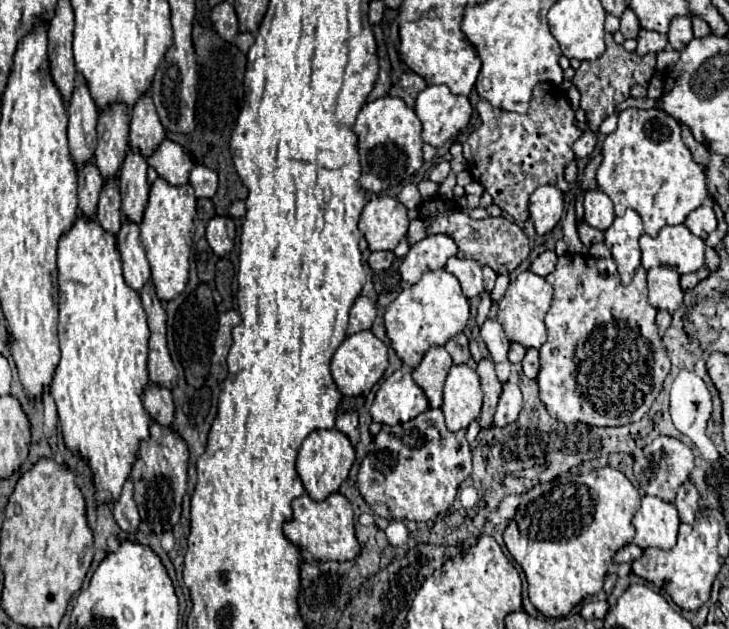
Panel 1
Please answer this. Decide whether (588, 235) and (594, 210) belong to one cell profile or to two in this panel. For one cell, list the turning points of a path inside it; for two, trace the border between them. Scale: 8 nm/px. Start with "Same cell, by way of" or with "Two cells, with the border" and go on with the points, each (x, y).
Two cells, with the border (584, 219), (589, 225), (591, 225), (591, 227), (594, 227), (595, 229), (599, 229), (599, 231), (604, 232)

